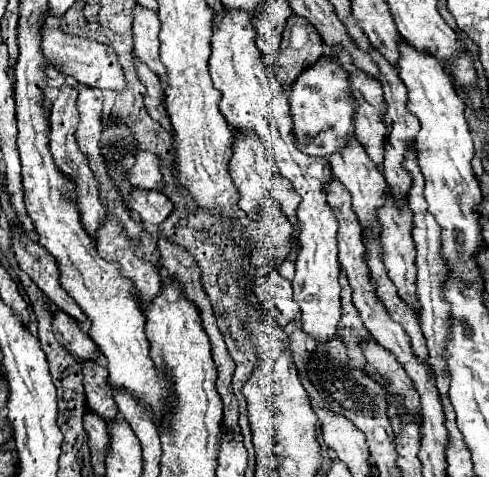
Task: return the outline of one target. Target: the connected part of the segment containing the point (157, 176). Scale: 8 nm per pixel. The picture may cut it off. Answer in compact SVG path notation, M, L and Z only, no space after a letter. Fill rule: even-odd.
M151 152L135 154L135 166L127 174L131 178L133 188L147 188L147 190L161 190L163 176L159 172L159 158Z

